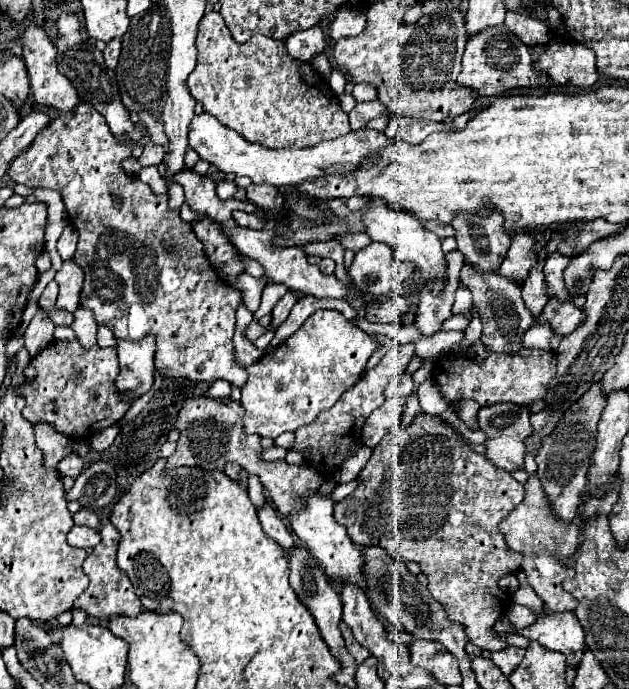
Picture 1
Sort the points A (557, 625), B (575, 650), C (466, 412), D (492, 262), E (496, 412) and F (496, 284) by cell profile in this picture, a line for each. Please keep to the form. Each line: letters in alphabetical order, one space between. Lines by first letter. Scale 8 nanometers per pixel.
A B
C
D
E
F

